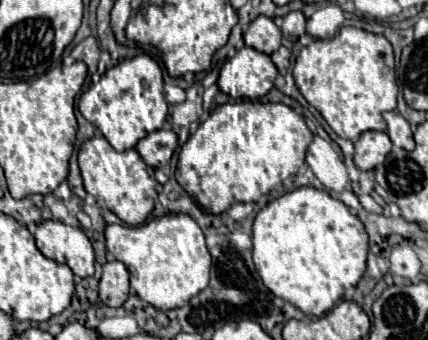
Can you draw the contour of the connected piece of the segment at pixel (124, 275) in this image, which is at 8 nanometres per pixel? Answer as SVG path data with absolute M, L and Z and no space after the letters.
M108 261L102 265L100 299L110 307L120 307L128 297L128 271L120 261Z

